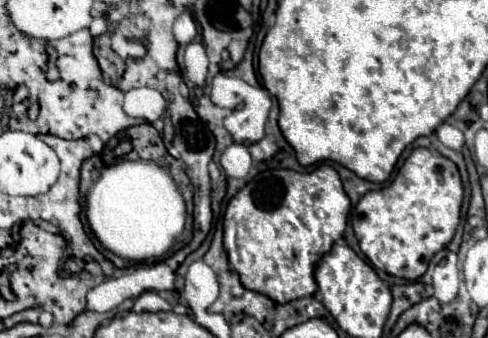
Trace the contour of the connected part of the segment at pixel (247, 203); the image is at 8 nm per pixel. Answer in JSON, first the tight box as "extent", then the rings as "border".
{"extent":[223,165,351,305],"border":[[[321,165],[311,173],[297,173],[291,169],[261,171],[229,201],[223,217],[223,247],[230,267],[239,273],[241,283],[247,289],[263,293],[275,303],[283,305],[293,299],[313,295],[317,291],[313,273],[319,255],[327,253],[333,247],[333,243],[343,237],[349,207],[351,201],[343,191],[341,179],[337,171],[329,165]]]}

